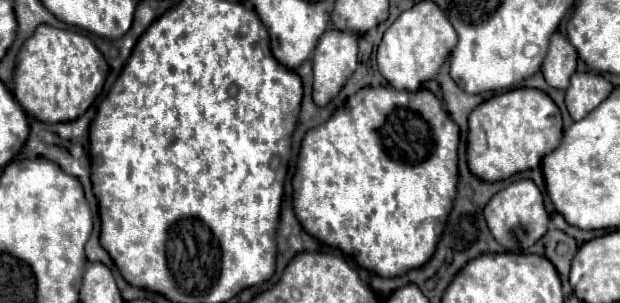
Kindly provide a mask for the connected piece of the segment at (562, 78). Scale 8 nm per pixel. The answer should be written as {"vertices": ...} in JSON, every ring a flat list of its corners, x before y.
{"vertices":[[554,33,550,39,548,55,542,63,544,79,550,87,566,91,570,85,570,75,576,71,576,49,570,45,570,41,562,33]]}

